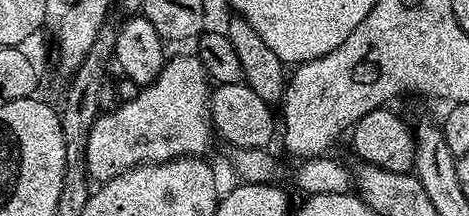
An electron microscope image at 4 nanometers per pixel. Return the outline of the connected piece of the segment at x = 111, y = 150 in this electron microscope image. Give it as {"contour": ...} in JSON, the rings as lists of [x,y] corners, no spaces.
{"contour":[[[198,54],[175,55],[164,62],[161,73],[151,83],[140,86],[139,91],[128,103],[115,107],[112,111],[104,110],[99,115],[89,133],[87,151],[87,174],[92,180],[106,181],[145,163],[164,163],[170,159],[184,157],[203,157],[208,153],[207,146],[213,139],[211,121],[211,93],[209,76],[201,65]]]}

